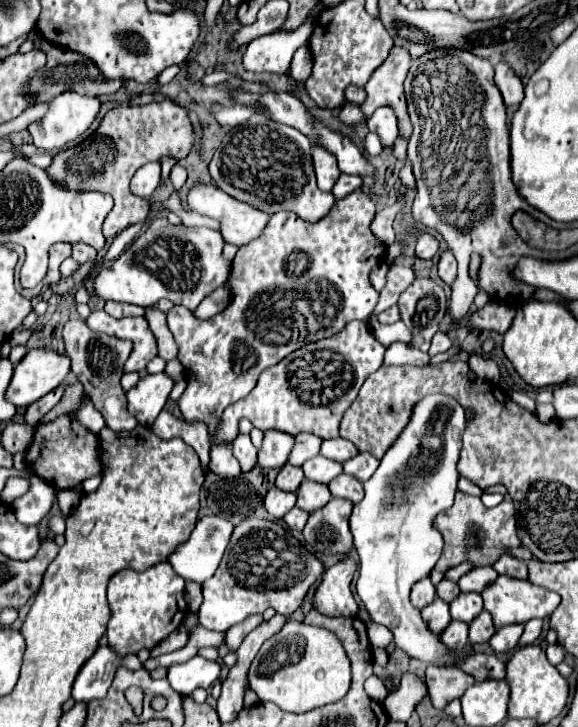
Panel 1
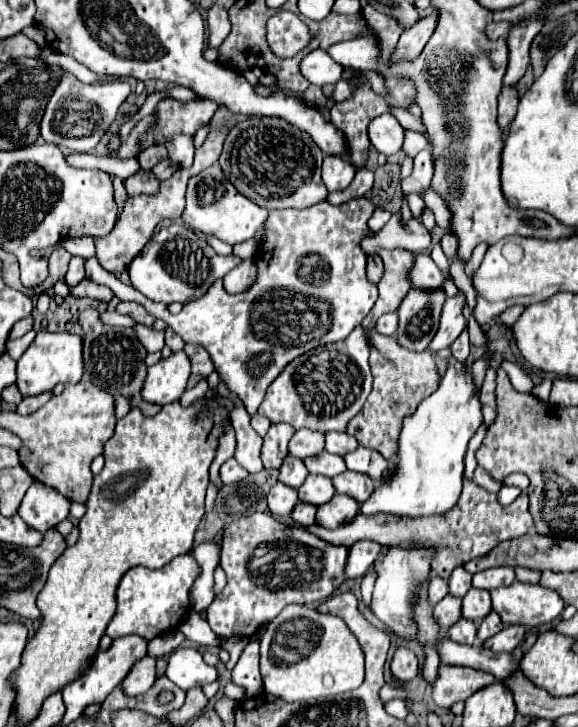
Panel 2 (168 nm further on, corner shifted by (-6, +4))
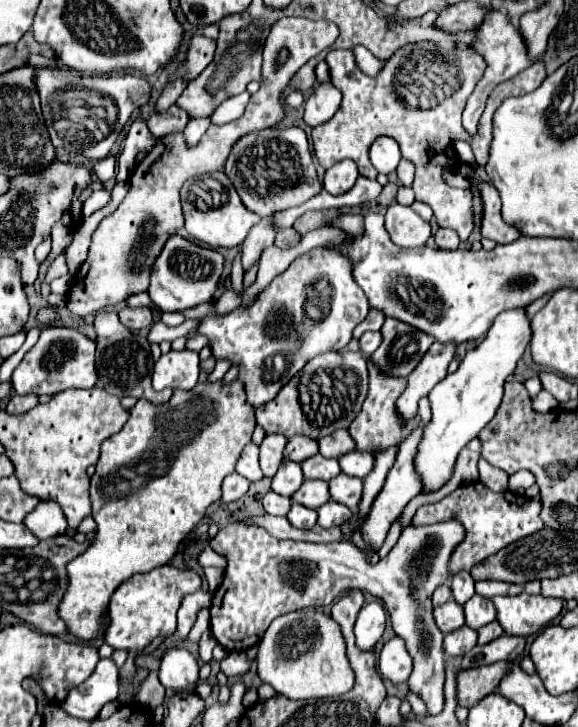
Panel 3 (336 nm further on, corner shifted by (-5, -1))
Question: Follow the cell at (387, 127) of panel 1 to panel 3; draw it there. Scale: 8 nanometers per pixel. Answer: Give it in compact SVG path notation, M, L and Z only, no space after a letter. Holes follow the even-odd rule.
M381 136L371 144L371 162L377 168L377 172L383 172L383 174L393 172L399 160L401 160L401 152L393 138Z

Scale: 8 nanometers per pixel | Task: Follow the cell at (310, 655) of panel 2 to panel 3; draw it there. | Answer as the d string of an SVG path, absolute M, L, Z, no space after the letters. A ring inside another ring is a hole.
M315 608L289 612L275 618L257 646L255 660L259 678L289 700L341 696L349 692L355 682L341 628L331 616L317 612Z

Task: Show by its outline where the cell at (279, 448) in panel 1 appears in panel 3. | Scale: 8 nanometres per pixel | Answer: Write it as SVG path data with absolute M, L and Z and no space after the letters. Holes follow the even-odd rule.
M267 434L263 444L261 444L261 454L259 454L259 462L261 462L261 470L265 476L275 476L279 464L283 462L283 450L285 450L287 438L281 434Z

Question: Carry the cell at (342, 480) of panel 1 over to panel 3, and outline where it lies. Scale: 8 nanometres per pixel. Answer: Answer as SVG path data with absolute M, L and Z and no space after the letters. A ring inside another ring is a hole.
M341 472L337 478L329 480L329 492L331 492L331 500L341 502L347 508L351 508L353 512L357 512L357 506L361 502L361 494L363 494L363 480Z

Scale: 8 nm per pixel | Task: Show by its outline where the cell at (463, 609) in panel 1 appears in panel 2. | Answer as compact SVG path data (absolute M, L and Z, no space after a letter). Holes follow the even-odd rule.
M472 587L466 597L462 599L462 617L480 623L488 613L492 611L492 601L490 601L490 593L484 589L476 589Z

